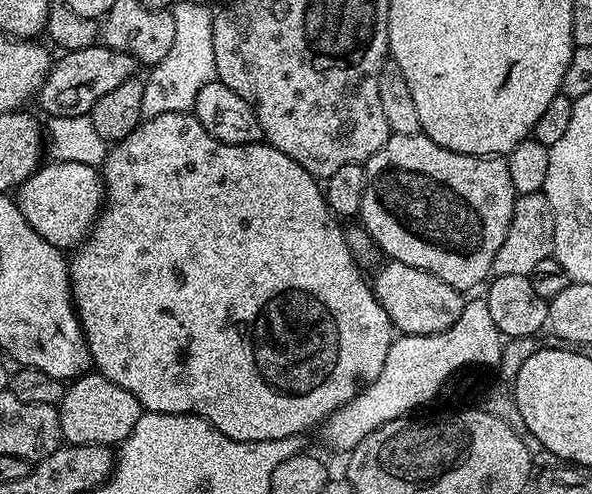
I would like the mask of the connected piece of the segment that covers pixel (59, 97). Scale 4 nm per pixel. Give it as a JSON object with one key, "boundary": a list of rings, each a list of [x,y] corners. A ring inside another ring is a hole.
{"boundary":[[[97,44],[81,50],[69,50],[61,53],[52,63],[46,80],[40,86],[38,103],[45,110],[45,115],[58,116],[91,115],[94,104],[106,96],[113,88],[118,88],[126,80],[130,80],[138,70],[136,59],[126,52],[112,50],[109,46]]]}

